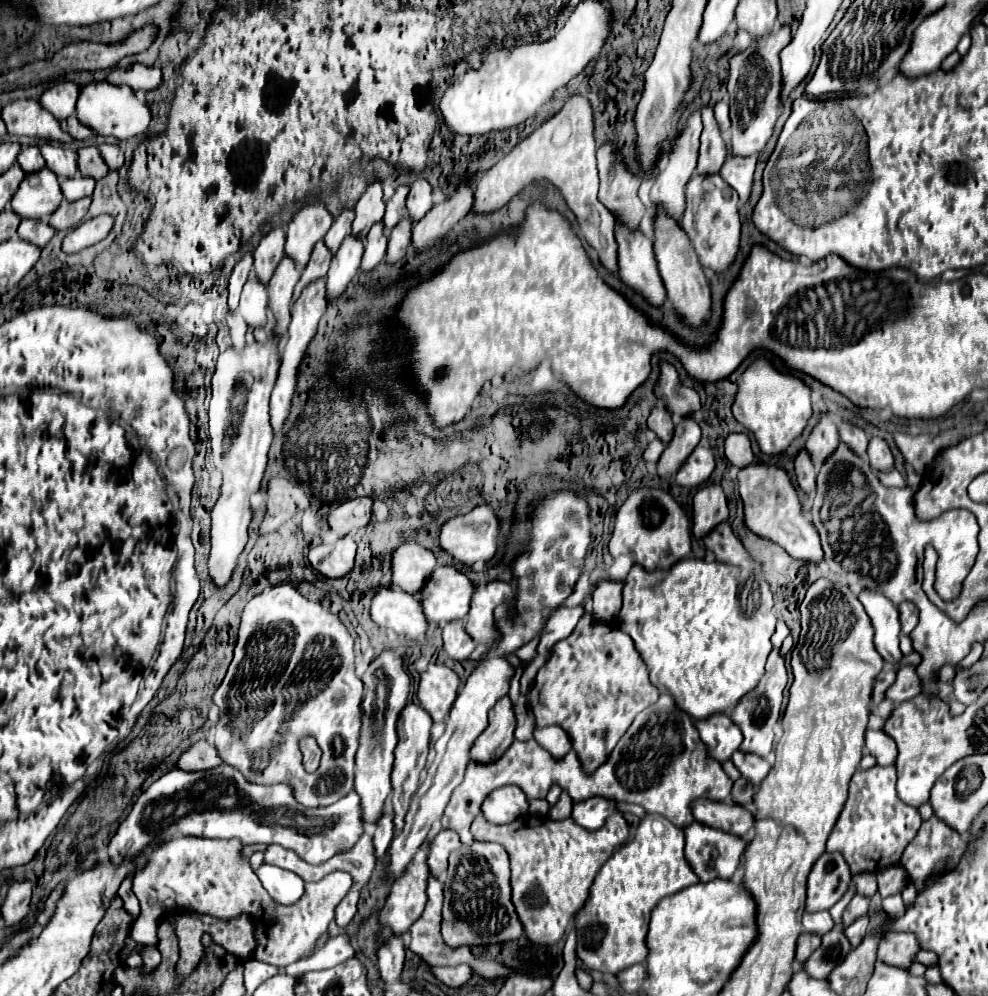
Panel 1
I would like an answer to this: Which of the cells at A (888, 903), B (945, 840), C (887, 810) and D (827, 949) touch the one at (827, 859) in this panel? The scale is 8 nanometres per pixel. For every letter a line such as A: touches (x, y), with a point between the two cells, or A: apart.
A: apart
B: apart
C: touches (843, 857)
D: apart

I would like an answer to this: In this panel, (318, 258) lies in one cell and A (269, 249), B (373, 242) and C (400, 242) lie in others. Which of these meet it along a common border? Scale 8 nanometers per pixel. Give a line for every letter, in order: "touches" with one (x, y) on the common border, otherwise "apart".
A: apart
B: apart
C: apart

